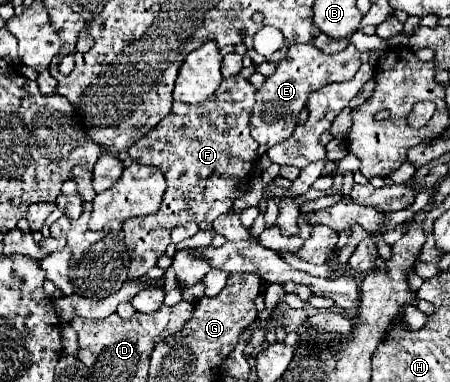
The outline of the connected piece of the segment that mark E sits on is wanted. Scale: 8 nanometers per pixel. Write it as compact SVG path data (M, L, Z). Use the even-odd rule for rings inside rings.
M295 44L287 50L287 54L277 62L277 70L265 78L265 84L255 92L255 106L251 108L251 136L257 144L275 146L285 142L293 130L297 128L299 112L305 108L311 92L323 88L331 82L351 80L359 70L359 52L353 44L349 44L343 52L327 56L311 44Z

